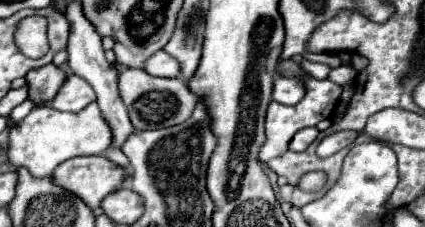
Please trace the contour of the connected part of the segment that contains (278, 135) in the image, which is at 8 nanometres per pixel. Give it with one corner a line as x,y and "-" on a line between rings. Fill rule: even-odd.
281,60
279,66
277,66
277,74
279,76
297,76
297,78
301,78
303,84
305,84
305,96
295,106
283,106
283,104
273,104
273,102
269,104
267,122
265,122
267,144
263,144
263,148
259,152
259,160
261,162
269,162
271,158
283,154
297,130
307,128
307,126
315,126
317,122
325,120
325,118
331,118
335,114
337,100
341,96
341,86
339,84
335,84
331,80
311,80
311,76
305,76
301,66
295,64
293,60

